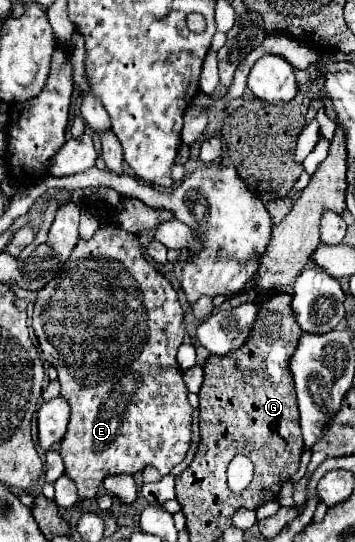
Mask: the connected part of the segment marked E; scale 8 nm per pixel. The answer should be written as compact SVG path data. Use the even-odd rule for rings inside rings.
M98 229L96 235L92 239L78 239L68 263L62 267L62 273L58 273L58 277L54 277L54 281L50 281L44 289L38 291L38 297L34 301L34 315L32 315L32 327L34 333L38 337L40 349L44 353L44 357L58 369L58 381L62 385L60 395L66 397L66 401L72 407L72 415L70 415L70 425L68 431L60 443L60 455L64 459L66 465L66 475L76 483L78 489L78 497L80 501L90 501L96 499L98 487L102 483L102 479L106 475L114 475L114 473L128 473L134 475L138 471L142 471L144 467L152 465L156 467L160 473L170 473L170 469L174 465L178 465L184 457L186 451L190 447L190 425L192 425L192 407L188 405L188 389L182 383L182 369L176 363L176 351L184 339L184 327L182 327L182 307L178 301L176 291L172 289L170 281L162 275L162 271L150 263L148 259L144 259L142 255L142 245L138 239L130 241L130 233L124 229Z

